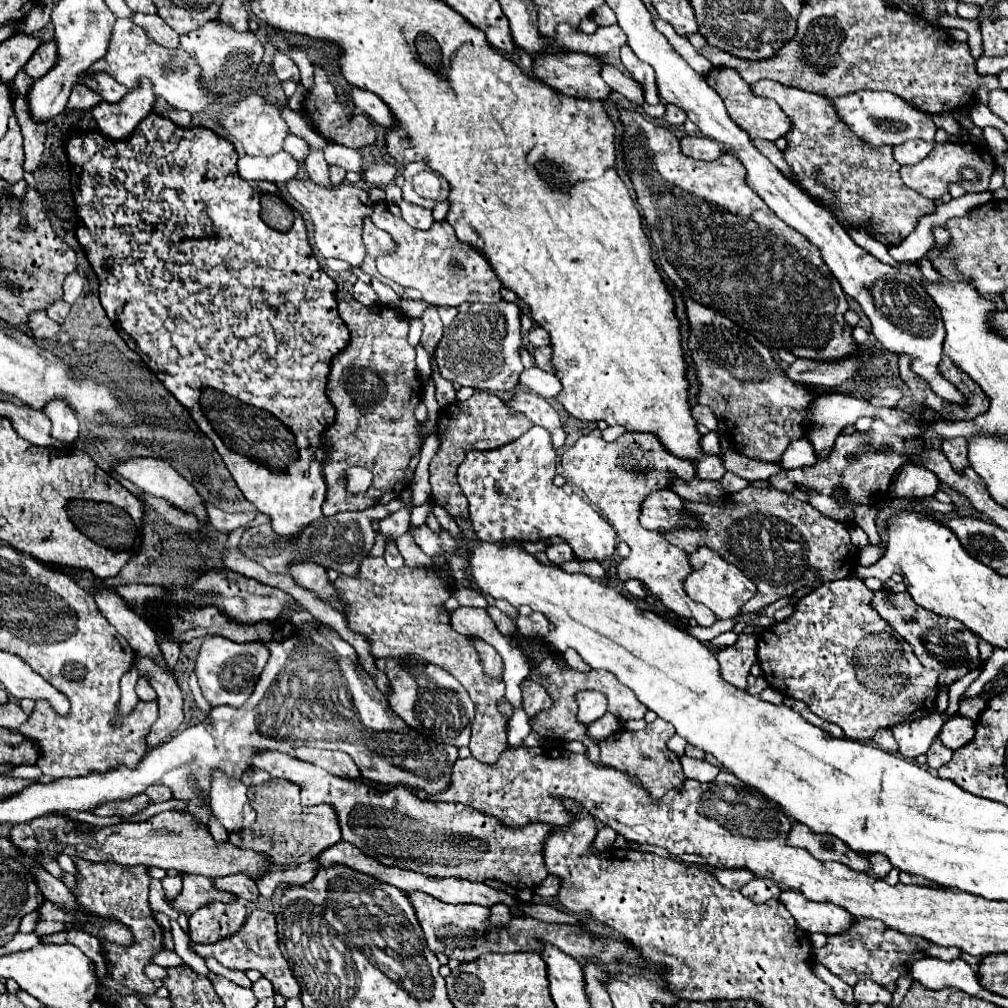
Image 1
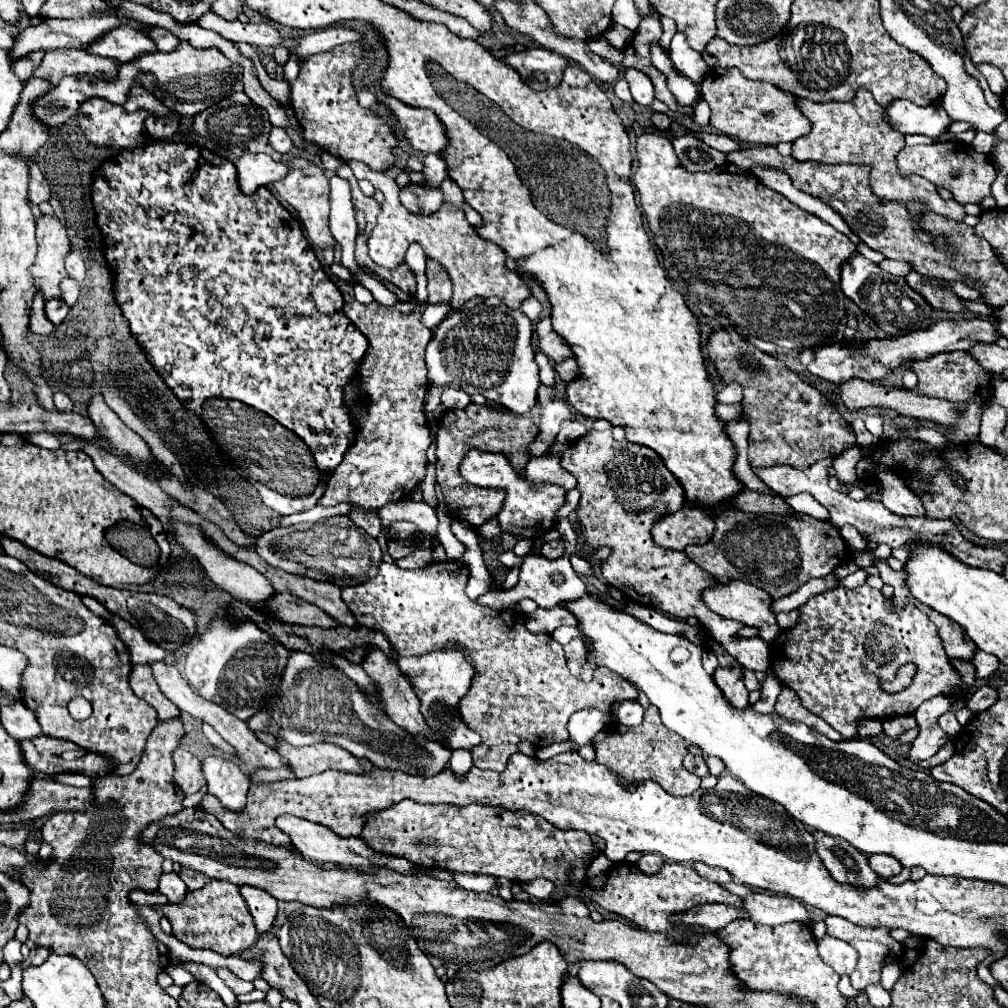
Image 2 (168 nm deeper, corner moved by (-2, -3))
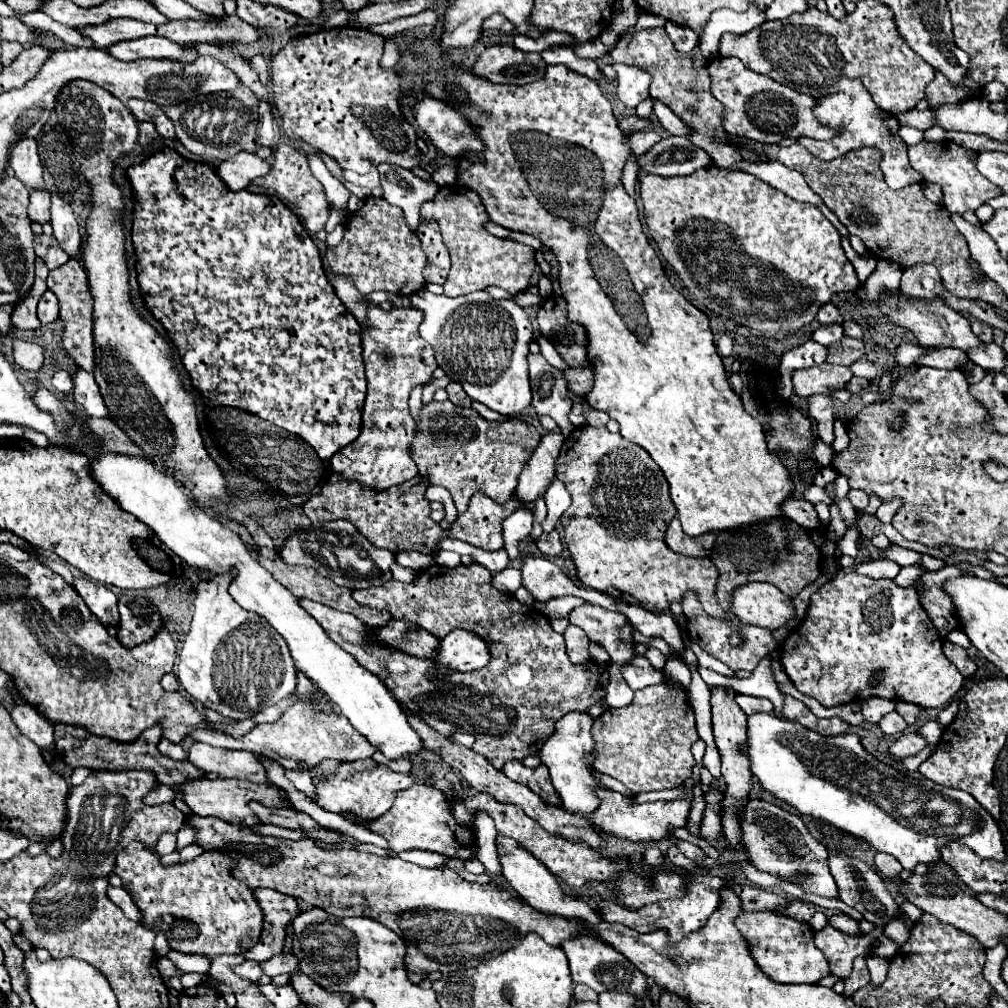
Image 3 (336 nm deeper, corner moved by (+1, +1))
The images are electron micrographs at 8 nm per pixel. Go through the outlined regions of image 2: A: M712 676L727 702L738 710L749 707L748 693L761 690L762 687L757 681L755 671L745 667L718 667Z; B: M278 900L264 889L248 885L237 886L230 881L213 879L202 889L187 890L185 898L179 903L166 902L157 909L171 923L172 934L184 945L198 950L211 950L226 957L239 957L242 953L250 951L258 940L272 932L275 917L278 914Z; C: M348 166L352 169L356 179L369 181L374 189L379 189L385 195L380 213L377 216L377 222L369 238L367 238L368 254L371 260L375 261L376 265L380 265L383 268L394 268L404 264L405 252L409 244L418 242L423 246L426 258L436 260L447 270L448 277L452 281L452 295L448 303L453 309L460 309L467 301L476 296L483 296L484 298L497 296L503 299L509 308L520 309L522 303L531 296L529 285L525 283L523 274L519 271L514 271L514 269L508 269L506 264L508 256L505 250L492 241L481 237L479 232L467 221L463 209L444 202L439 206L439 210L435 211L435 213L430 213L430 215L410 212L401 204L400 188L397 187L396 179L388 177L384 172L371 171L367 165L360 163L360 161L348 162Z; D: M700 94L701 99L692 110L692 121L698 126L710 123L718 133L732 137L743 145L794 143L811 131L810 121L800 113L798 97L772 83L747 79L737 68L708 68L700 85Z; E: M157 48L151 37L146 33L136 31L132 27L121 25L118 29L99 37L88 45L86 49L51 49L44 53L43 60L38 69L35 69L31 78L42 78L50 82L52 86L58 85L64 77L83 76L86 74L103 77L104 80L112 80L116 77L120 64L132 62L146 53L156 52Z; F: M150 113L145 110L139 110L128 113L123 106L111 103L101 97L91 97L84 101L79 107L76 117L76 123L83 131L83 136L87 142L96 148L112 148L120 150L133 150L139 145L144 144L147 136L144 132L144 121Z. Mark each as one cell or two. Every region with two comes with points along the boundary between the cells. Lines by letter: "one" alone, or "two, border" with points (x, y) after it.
A: two, border (741, 667), (740, 676), (742, 683), (749, 692)
B: two, border (240, 886), (240, 894), (250, 912), (258, 936)
C: one
D: two, border (701, 99), (708, 104), (710, 122)
E: two, border (86, 49), (88, 52), (98, 56), (113, 58), (119, 64)
F: one

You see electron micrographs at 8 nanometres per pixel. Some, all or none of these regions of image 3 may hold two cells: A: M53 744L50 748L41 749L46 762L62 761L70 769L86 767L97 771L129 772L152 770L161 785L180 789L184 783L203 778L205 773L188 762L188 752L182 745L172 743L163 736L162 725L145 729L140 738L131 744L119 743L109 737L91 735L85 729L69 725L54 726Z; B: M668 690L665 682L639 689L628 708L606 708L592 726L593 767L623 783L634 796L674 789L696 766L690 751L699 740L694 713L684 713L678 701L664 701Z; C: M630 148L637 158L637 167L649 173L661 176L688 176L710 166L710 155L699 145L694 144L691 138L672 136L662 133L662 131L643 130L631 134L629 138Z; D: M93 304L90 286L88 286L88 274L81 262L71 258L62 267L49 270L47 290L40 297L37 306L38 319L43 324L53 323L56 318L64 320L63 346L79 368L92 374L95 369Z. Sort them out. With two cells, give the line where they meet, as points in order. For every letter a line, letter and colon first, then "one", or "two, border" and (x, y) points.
A: two, border (163, 736), (157, 742), (156, 747), (163, 754), (174, 760), (187, 761)
B: one
C: two, border (662, 134), (652, 148), (637, 157)
D: two, border (47, 290), (57, 298), (59, 317)

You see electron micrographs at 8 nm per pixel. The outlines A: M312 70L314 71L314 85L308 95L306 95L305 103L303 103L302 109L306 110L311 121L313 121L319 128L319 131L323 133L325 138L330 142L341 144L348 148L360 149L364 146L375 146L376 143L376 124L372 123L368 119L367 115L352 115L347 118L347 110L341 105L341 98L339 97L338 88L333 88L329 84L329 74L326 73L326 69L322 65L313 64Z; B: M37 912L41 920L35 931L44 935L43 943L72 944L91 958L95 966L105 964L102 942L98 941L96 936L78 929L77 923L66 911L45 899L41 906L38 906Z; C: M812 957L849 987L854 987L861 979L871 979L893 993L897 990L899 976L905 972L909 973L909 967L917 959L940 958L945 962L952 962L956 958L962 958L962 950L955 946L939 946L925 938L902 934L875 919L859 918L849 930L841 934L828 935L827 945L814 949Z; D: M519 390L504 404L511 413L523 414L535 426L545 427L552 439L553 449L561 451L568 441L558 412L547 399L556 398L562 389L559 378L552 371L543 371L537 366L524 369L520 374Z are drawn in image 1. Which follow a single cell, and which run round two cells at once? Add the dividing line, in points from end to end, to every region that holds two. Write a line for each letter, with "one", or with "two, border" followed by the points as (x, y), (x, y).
A: one
B: two, border (77, 929), (57, 931), (44, 936)
C: one
D: two, border (521, 388), (523, 387), (537, 393), (546, 399)

